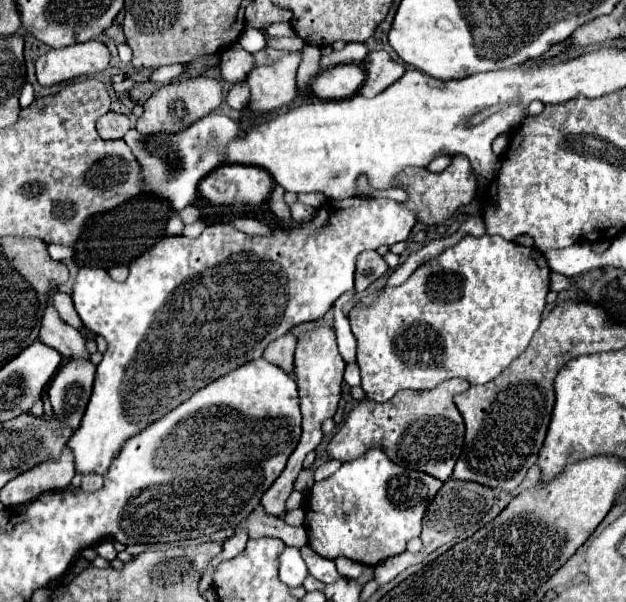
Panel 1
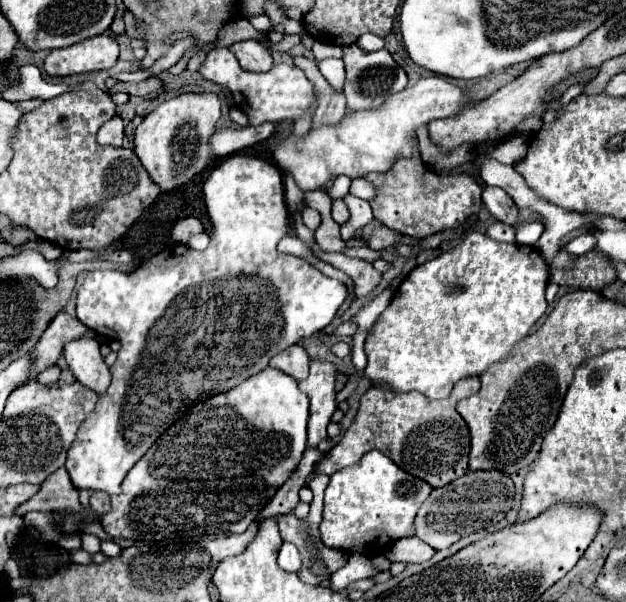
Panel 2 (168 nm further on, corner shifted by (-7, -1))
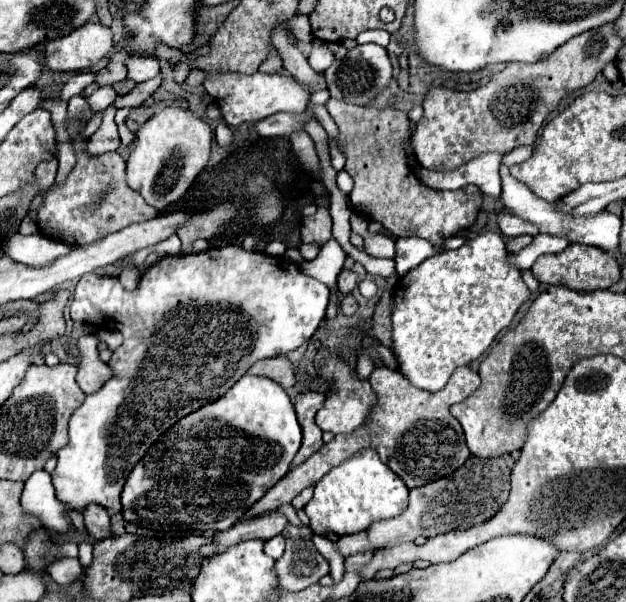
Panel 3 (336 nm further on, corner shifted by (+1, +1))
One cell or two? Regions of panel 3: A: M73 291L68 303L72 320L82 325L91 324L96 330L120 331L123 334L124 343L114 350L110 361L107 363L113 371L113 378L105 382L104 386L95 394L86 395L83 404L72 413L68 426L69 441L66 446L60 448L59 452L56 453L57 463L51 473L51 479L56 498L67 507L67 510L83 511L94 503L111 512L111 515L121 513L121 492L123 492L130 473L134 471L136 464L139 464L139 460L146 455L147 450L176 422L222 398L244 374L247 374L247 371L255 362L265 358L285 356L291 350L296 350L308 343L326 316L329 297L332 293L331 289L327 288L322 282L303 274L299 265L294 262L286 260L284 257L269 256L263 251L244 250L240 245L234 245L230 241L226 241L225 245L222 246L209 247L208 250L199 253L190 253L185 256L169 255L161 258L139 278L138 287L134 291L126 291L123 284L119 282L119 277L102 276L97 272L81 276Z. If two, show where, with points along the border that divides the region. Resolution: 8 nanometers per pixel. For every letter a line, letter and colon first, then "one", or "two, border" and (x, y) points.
A: one

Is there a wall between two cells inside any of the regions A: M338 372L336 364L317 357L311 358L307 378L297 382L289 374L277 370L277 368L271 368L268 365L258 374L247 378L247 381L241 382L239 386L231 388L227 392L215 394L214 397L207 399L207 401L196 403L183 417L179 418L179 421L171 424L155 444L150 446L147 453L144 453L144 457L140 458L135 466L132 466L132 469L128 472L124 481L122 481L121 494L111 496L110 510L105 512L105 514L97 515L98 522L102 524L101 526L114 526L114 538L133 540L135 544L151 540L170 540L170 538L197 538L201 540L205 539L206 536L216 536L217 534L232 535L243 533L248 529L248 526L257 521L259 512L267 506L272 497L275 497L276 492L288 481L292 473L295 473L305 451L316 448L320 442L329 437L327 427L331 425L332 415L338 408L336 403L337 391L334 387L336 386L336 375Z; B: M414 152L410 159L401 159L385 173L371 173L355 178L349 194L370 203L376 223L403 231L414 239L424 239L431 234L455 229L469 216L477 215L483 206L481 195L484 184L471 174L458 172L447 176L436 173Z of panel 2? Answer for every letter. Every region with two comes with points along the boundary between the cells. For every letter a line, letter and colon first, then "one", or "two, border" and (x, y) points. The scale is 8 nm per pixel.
A: two, border (298, 382), (297, 387), (308, 398), (308, 418), (306, 421), (307, 448)
B: two, border (362, 177), (368, 179), (376, 187), (376, 192), (370, 202)

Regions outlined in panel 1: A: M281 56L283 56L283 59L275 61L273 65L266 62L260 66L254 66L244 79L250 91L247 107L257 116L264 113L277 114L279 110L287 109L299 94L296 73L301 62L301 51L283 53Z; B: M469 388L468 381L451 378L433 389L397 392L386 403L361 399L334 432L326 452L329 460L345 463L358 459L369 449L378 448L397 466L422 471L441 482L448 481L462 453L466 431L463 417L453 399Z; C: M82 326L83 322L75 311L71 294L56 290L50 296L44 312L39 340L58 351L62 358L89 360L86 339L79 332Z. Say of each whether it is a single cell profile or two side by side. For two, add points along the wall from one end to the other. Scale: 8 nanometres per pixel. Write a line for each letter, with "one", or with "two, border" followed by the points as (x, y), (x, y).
A: one
B: one
C: two, border (51, 301), (52, 307), (57, 314), (67, 324), (78, 330)

